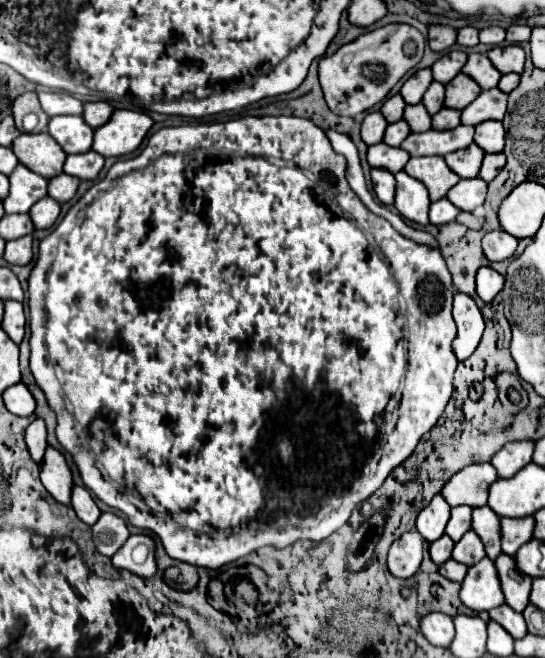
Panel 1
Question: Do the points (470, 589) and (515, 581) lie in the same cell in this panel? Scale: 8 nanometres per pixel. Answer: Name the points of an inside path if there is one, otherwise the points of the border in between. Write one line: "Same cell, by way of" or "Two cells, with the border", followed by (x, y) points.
Two cells, with the border (494, 561), (496, 575), (498, 575), (499, 577), (500, 587), (503, 591), (505, 603)

